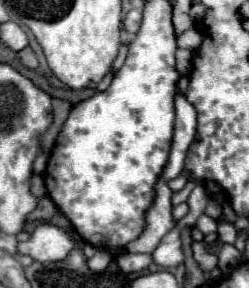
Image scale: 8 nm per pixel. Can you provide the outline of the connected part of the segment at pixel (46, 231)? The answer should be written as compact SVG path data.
M44 223L34 229L34 235L30 235L24 243L18 245L18 253L30 255L34 261L40 263L54 263L66 259L72 247L74 241L64 229Z

